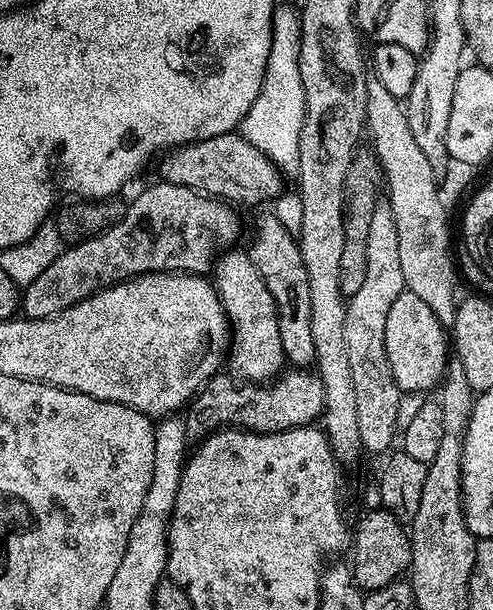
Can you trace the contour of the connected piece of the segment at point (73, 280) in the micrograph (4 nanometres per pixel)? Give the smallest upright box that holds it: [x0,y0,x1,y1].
[22,181,239,319]

